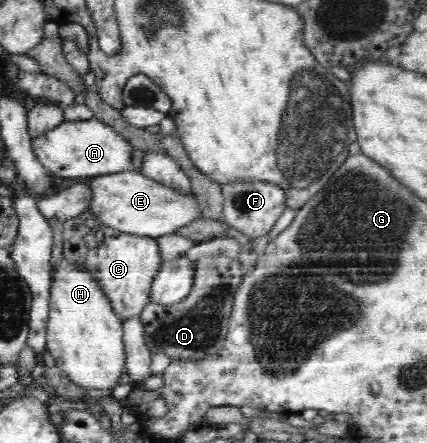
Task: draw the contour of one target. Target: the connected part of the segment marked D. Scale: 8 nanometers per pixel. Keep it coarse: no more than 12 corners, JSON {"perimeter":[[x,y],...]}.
{"perimeter":[[239,258],[197,261],[180,302],[151,298],[145,341],[171,359],[200,360],[228,341]]}

